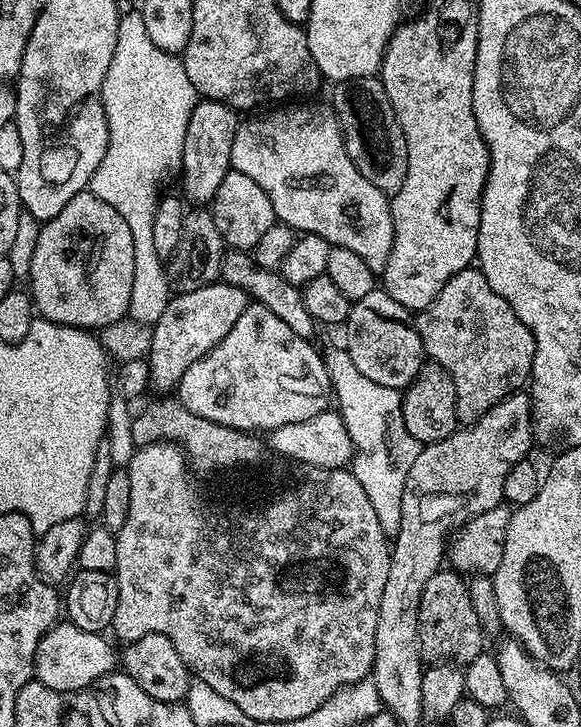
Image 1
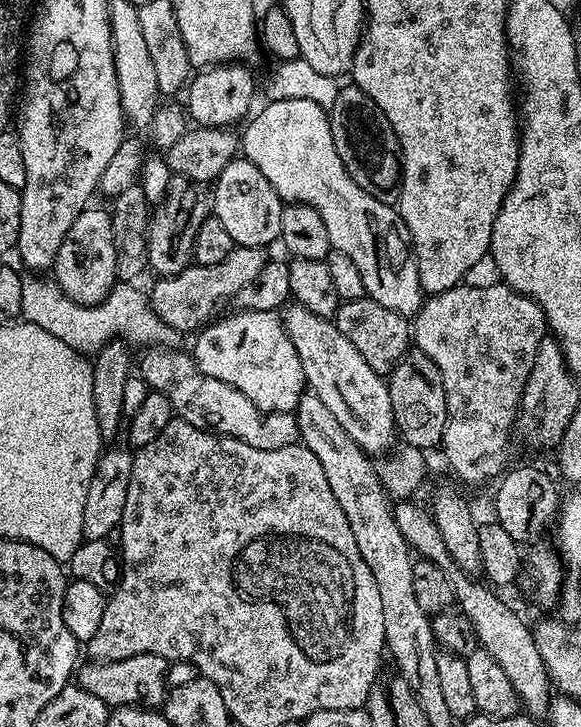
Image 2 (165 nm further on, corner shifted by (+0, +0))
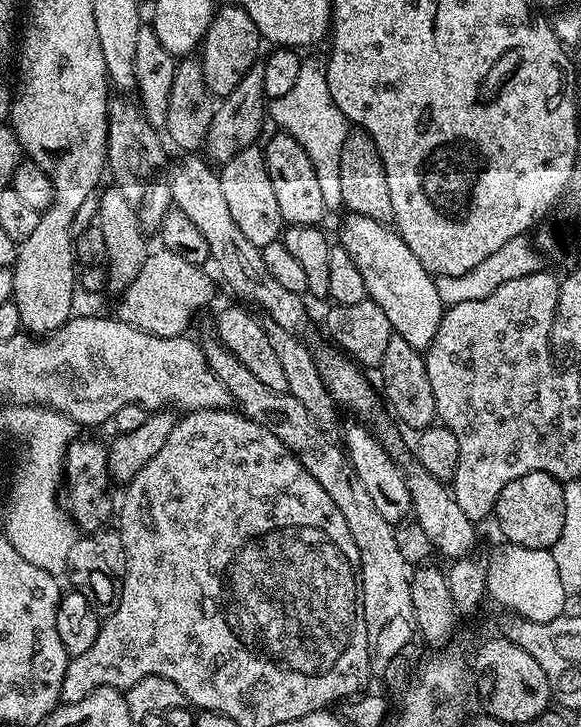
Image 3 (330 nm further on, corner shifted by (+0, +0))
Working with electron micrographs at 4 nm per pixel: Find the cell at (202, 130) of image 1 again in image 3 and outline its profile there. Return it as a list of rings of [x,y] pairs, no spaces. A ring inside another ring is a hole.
[[[232,2],[225,8],[217,7],[198,52],[208,91],[217,97],[226,98],[230,90],[234,90],[234,86],[242,82],[246,70],[250,70],[257,63],[261,55],[260,44],[262,45],[262,37],[258,26],[254,26],[254,18],[250,18],[250,14],[246,14],[246,10],[239,3]]]

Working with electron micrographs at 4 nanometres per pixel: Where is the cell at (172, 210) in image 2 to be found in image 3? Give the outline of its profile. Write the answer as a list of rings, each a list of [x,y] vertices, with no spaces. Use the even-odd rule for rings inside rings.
[[[116,94],[108,101],[108,164],[115,187],[126,196],[137,214],[140,227],[145,233],[155,233],[166,214],[173,207],[172,194],[165,173],[159,172],[164,163],[169,163],[164,148],[160,145],[161,133],[145,120],[139,103],[127,95]]]

